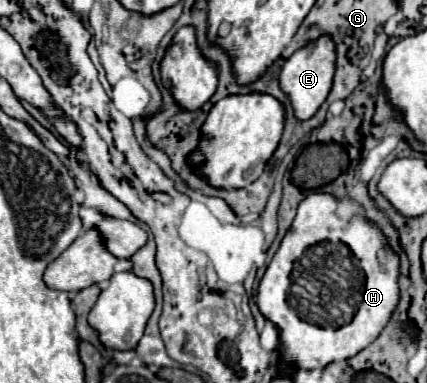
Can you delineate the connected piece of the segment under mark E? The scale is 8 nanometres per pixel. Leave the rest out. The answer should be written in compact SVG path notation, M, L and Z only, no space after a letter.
M320 37L318 41L312 41L310 45L298 49L282 67L280 71L280 89L288 95L294 117L298 121L308 121L316 115L320 105L326 101L330 89L332 89L332 77L334 77L334 43L330 37Z

